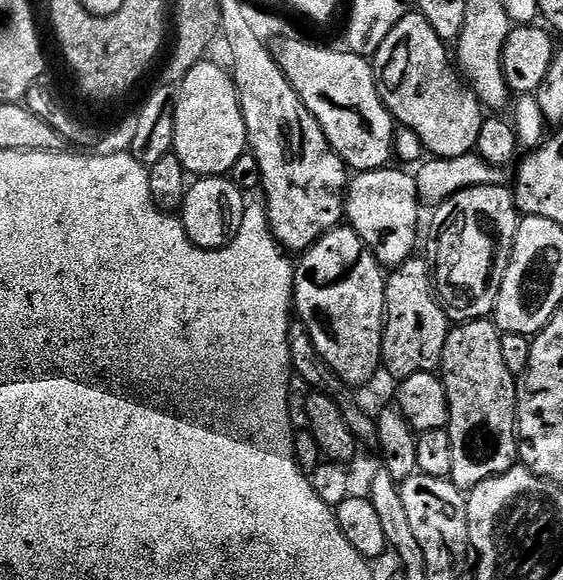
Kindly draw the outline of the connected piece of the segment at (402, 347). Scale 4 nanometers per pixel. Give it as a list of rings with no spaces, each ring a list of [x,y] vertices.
[[[420,256],[408,258],[388,275],[385,283],[385,331],[381,341],[384,369],[389,369],[396,380],[440,371],[450,329],[451,319],[435,293],[430,263],[428,266]]]

